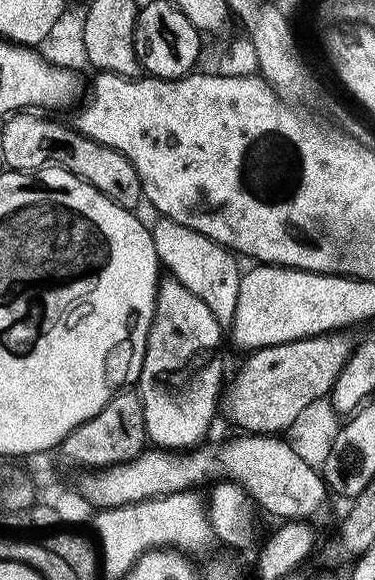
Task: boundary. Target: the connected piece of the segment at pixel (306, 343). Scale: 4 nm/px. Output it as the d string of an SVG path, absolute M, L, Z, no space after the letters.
M337 332L280 345L254 349L236 374L225 398L230 416L246 433L274 435L288 431L297 415L311 402L326 397L351 353L351 344Z

